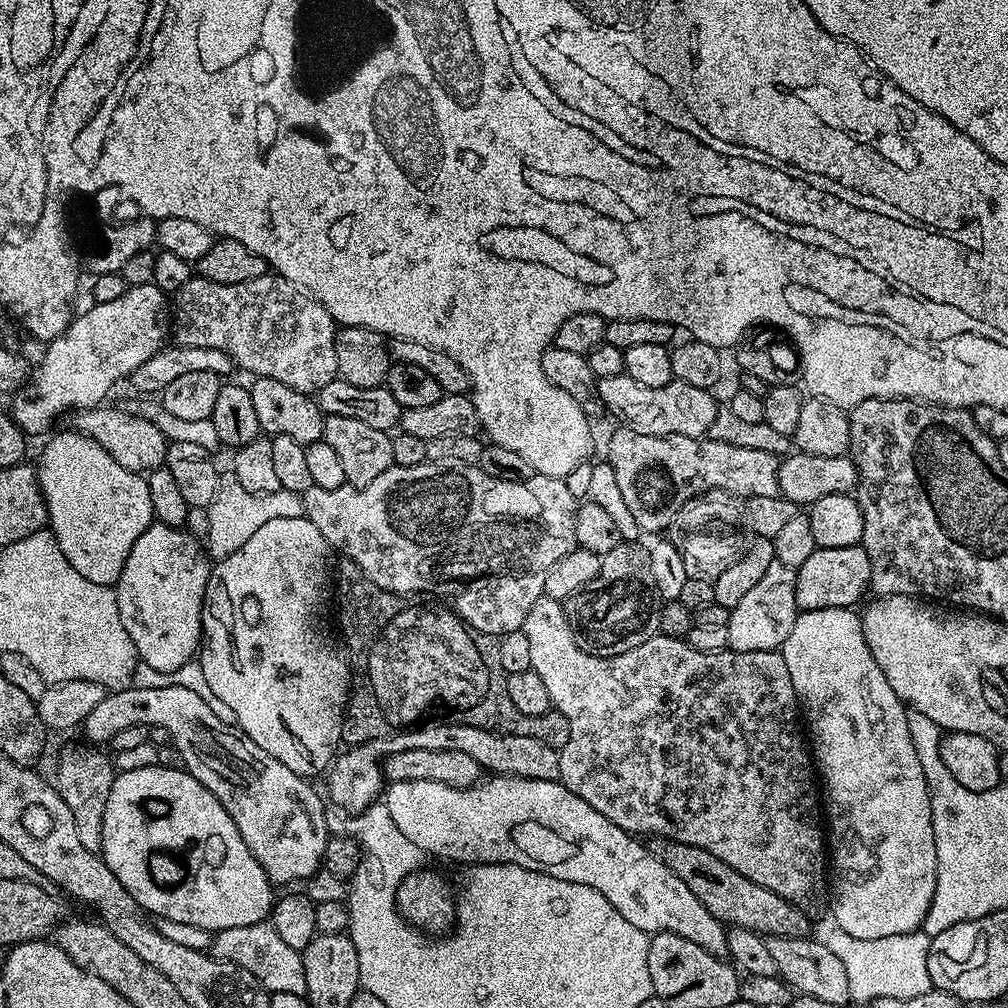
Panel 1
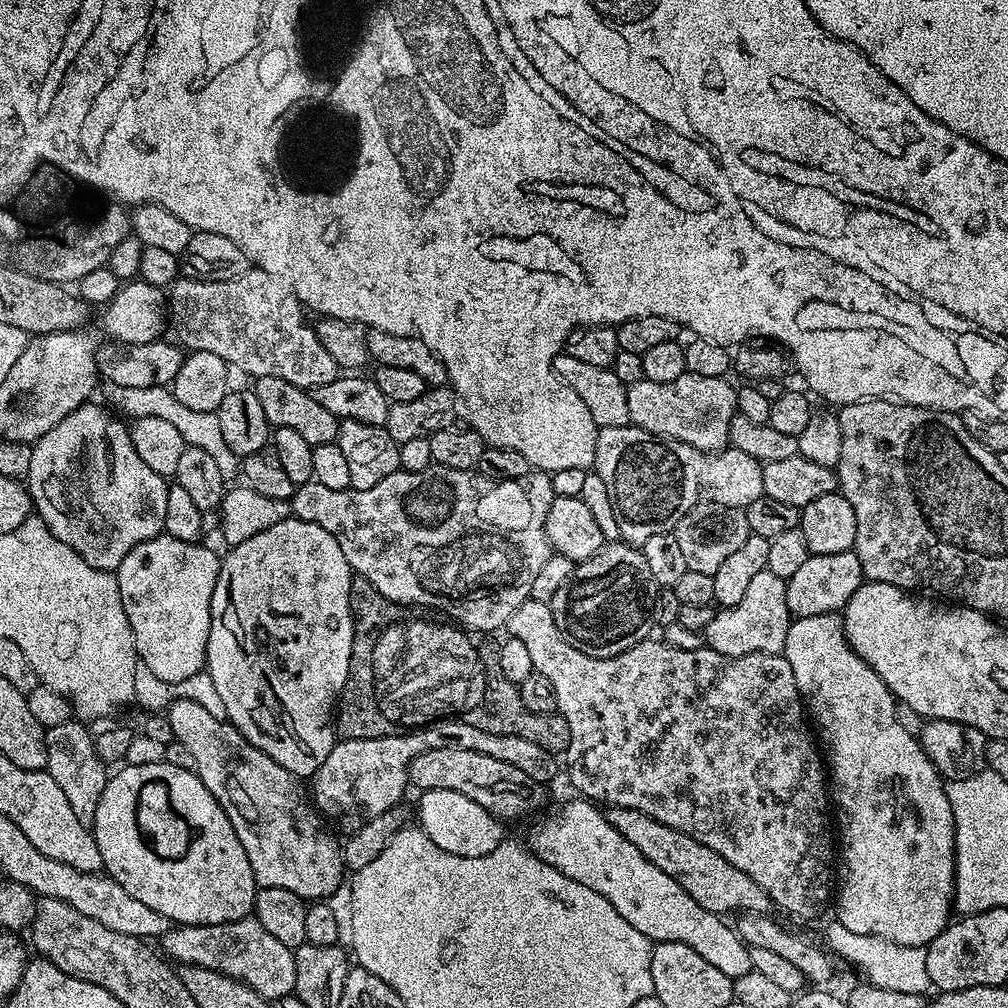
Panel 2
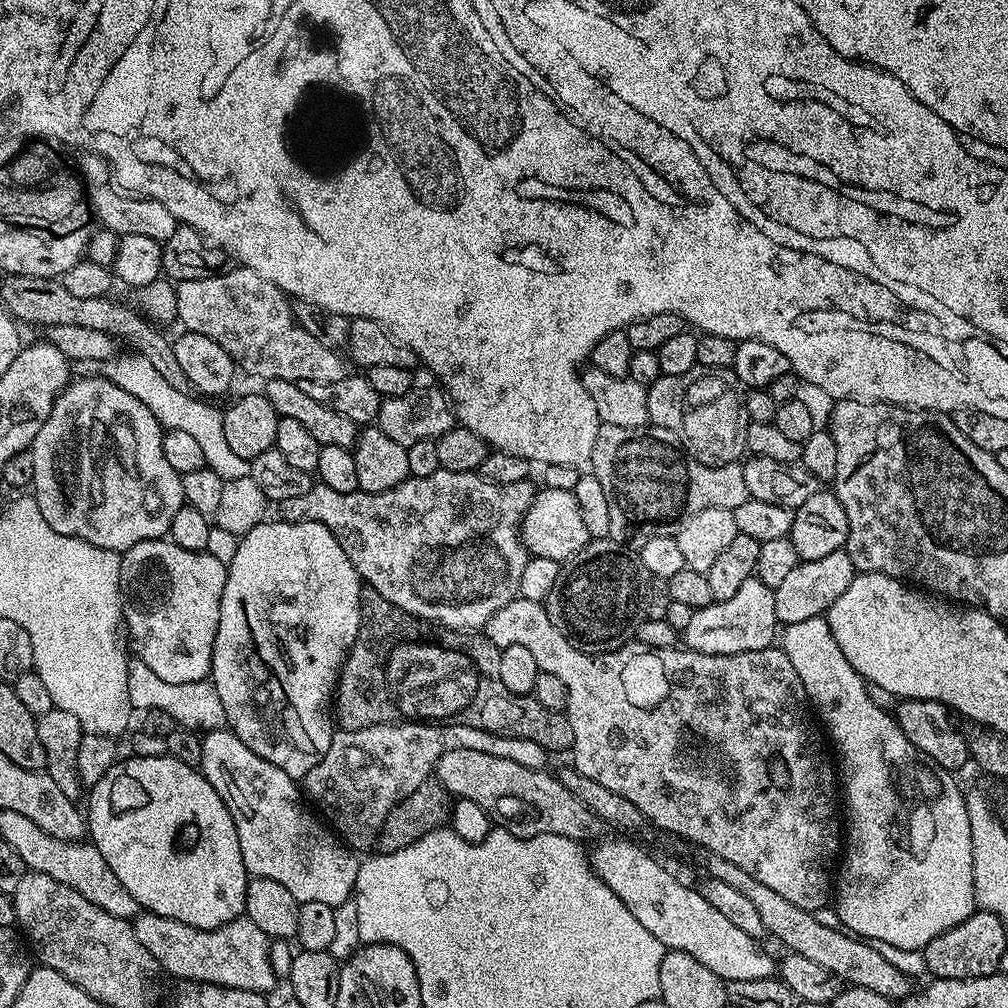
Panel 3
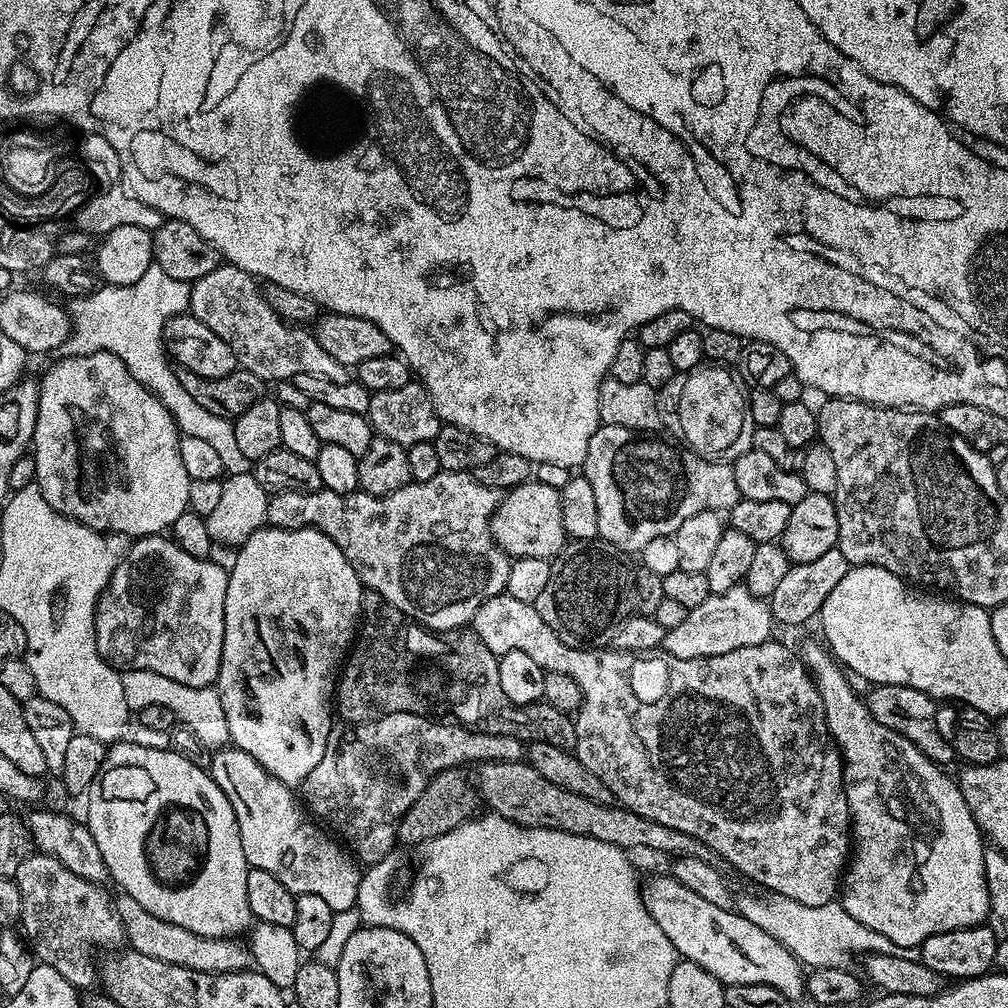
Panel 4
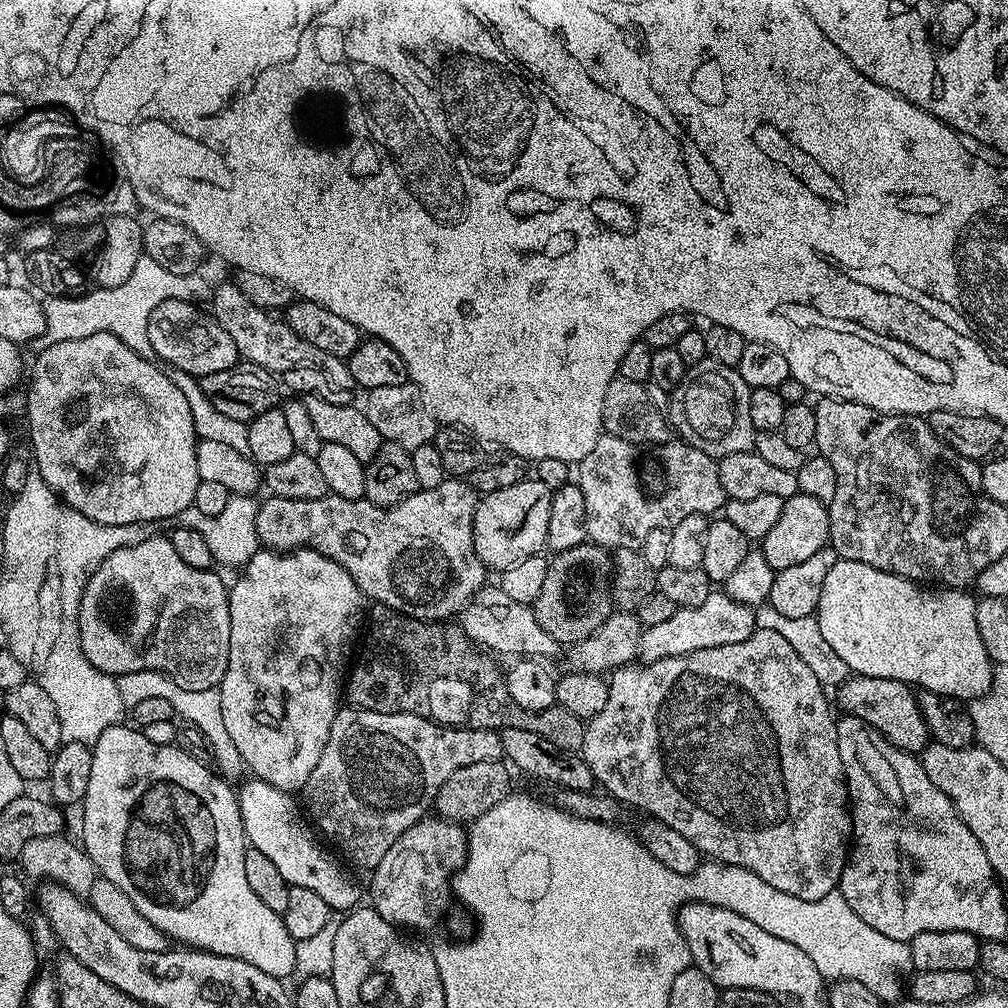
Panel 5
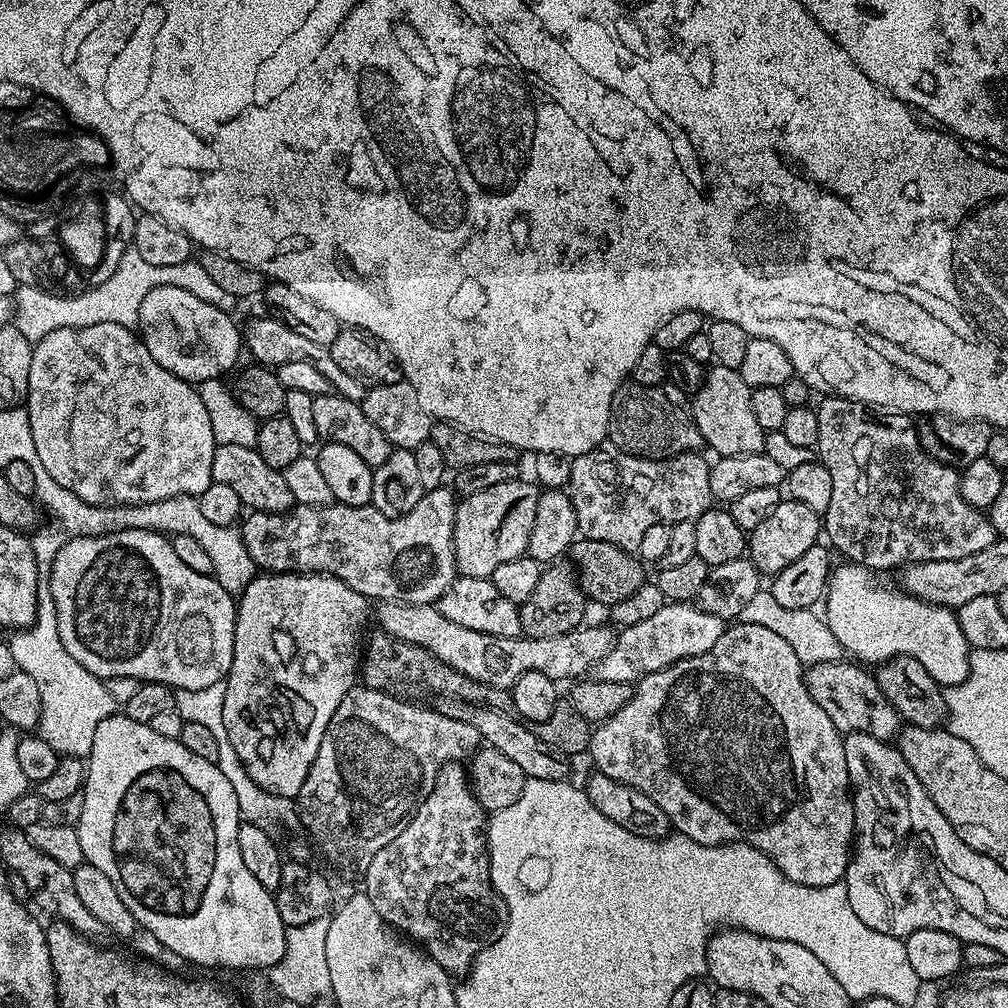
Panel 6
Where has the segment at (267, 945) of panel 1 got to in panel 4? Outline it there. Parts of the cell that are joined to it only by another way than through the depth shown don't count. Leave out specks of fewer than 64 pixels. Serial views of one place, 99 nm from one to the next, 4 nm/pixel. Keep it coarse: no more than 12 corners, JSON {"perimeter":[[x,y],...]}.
{"perimeter":[[123,894],[114,907],[131,951],[206,974],[253,963],[239,939],[162,922]]}

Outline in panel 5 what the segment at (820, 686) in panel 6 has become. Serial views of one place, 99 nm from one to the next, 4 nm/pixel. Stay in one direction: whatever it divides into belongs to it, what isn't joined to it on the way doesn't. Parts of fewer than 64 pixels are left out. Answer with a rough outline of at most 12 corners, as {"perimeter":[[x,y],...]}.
{"perimeter":[[853,675],[841,713],[919,754],[929,729],[917,693],[890,678]]}

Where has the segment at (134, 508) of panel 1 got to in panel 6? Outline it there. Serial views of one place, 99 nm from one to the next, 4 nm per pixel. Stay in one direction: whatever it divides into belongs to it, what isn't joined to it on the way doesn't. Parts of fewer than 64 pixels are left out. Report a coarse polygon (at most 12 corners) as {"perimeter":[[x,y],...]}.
{"perimeter":[[133,329],[54,330],[26,411],[82,502],[199,498],[217,443]]}

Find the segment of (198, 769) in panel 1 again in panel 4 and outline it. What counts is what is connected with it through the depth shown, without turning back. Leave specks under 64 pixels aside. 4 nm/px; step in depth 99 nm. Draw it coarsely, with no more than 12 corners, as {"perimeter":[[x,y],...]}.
{"perimeter":[[240,748],[210,775],[238,818],[249,869],[337,914],[361,865],[297,793]]}

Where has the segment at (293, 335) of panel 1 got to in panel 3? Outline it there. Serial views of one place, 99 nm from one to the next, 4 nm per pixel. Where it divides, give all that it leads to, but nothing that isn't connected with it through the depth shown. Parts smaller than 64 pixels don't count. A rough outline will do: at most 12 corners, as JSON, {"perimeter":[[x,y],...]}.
{"perimeter":[[243,266],[181,280],[176,320],[261,381],[338,382],[333,349]]}

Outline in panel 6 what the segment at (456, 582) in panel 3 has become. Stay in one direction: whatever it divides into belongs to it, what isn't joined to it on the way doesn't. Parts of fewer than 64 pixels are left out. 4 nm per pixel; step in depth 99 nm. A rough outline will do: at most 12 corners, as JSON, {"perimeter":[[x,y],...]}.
{"perimeter":[[457,493],[405,516],[249,511],[257,569],[435,605],[458,575]]}

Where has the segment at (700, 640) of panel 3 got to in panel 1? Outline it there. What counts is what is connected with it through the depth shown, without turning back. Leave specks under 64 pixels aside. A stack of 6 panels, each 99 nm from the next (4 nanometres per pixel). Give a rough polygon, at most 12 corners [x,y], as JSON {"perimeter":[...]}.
{"perimeter":[[774,561],[728,613],[733,652],[783,649],[796,569]]}

